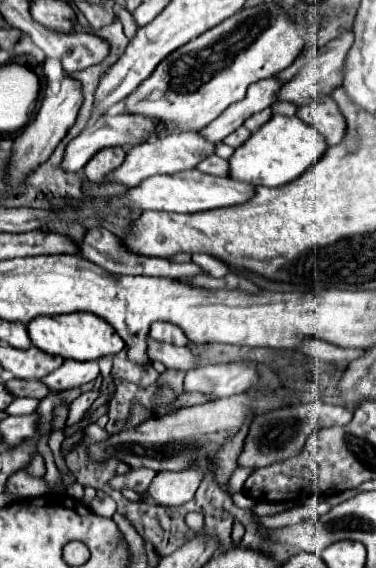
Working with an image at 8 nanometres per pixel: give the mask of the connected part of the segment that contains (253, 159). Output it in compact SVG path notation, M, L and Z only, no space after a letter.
M273 115L259 131L255 131L235 153L231 155L231 177L251 185L279 187L301 177L311 165L315 165L327 151L327 141L319 131L299 117Z

